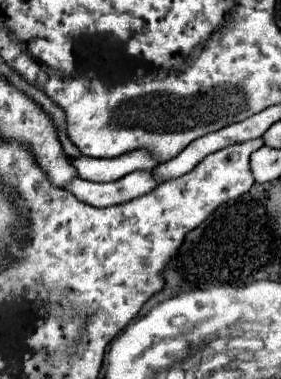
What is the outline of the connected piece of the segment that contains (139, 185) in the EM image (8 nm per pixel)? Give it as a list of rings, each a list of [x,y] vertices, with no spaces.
[[[137,170],[117,182],[89,182],[89,180],[73,180],[67,184],[67,190],[75,194],[81,202],[91,206],[117,206],[127,200],[145,196],[153,192],[161,182],[155,178],[151,170]]]

